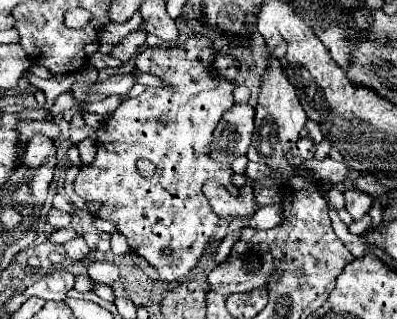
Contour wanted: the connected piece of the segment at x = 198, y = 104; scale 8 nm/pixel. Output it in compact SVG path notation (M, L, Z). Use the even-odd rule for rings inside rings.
M192 33L182 45L176 47L146 47L136 57L136 69L158 77L166 87L148 87L142 95L130 101L122 101L120 107L96 129L96 157L90 165L80 167L74 181L74 191L86 201L102 203L94 213L98 219L114 221L118 231L128 239L132 251L142 255L160 275L162 281L182 281L196 259L202 255L204 245L210 235L214 235L214 213L200 191L206 179L216 179L224 187L234 189L232 169L226 163L216 163L206 157L210 151L212 133L224 115L234 105L236 81L226 81L224 77L212 75L212 61L216 57L214 41L208 35ZM148 159L156 165L152 177L140 175L136 161Z

